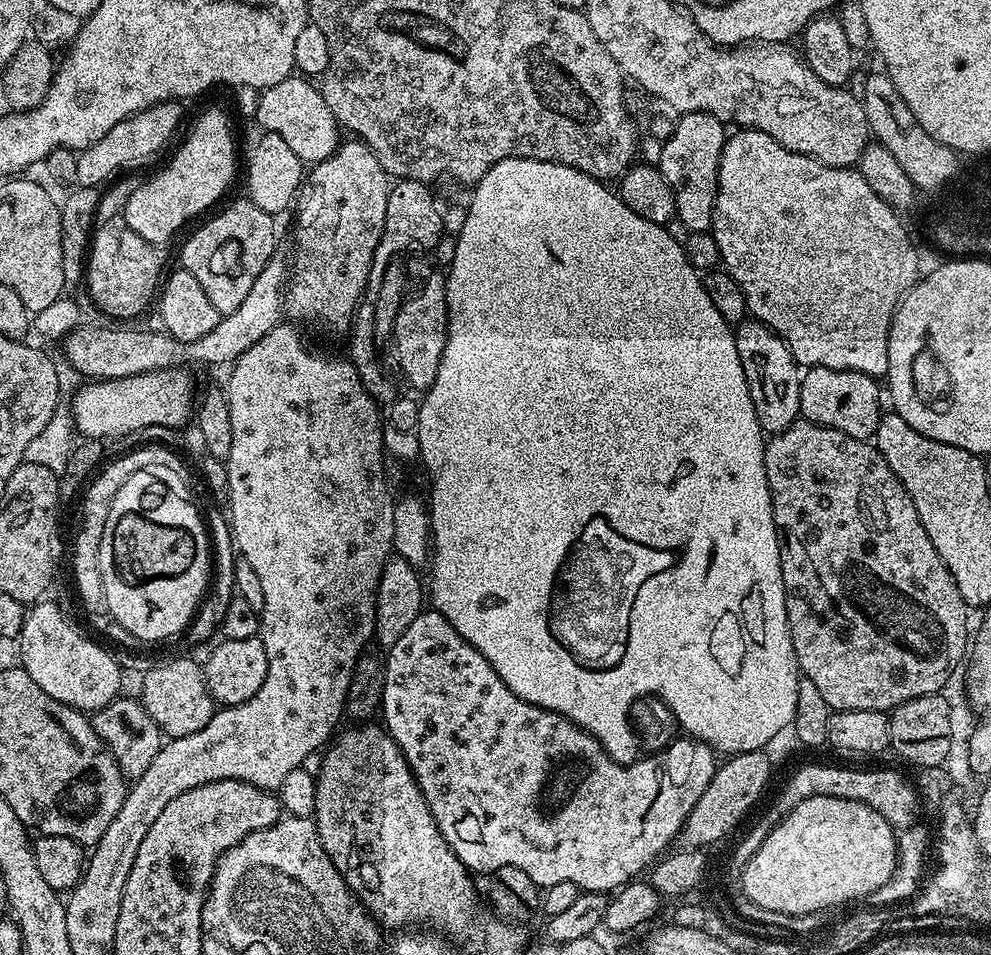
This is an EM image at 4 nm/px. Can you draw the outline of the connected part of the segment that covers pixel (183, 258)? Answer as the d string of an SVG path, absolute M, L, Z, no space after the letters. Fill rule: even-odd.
M247 198L228 204L217 216L211 216L181 246L178 264L194 274L194 278L198 278L202 290L206 290L210 297L210 302L214 302L214 310L223 314L242 306L250 286L254 286L266 262L277 255L276 224L272 221L275 220L273 213L254 206L254 202Z

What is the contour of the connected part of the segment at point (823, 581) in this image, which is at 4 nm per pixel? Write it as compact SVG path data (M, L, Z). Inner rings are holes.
M800 418L786 430L775 433L765 443L764 465L768 488L772 491L772 517L776 523L776 531L780 533L780 565L786 598L786 618L803 679L818 686L818 694L822 694L822 699L832 712L874 710L888 714L902 702L910 702L910 698L939 693L943 689L940 687L951 678L952 671L956 667L961 667L969 651L970 609L965 604L962 594L958 594L958 586L950 570L946 570L938 550L934 550L934 542L930 534L926 534L918 518L918 510L914 510L910 494L906 494L902 482L898 482L894 470L890 470L886 458L882 458L875 443L850 438L850 434L842 434L842 430L811 424L809 420Z

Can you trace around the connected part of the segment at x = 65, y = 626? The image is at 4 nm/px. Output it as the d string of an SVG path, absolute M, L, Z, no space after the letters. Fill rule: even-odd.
M48 599L33 603L24 613L18 637L19 667L24 668L26 674L30 674L30 678L50 694L50 698L85 714L97 712L121 695L120 668L103 643L95 644L90 637L83 636L60 613L59 606Z

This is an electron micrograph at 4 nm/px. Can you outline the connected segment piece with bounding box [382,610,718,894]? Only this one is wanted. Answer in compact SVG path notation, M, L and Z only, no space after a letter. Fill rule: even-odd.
M422 610L418 618L410 622L402 638L398 638L398 642L387 649L382 716L383 712L383 727L392 735L392 741L398 746L398 750L402 750L442 838L448 843L452 853L468 867L468 871L487 874L498 870L498 866L518 866L518 870L526 870L526 874L530 874L530 878L534 878L541 889L554 886L554 882L574 882L585 892L608 894L639 877L640 871L644 867L645 871L669 847L667 844L677 839L681 826L694 808L694 802L702 798L702 790L710 786L710 778L714 778L718 767L718 756L714 749L695 738L677 738L668 747L645 756L643 760L636 760L632 764L615 764L608 757L609 749L602 747L587 730L579 728L573 720L518 698L518 694L514 694L510 686L506 686L506 682L498 678L498 670L494 670L494 666L490 666L490 662L486 662L486 658L482 658L482 654L478 654L478 650L474 650L474 646L470 646L470 642L462 638L462 634L458 634L458 630L454 630L454 626L446 622L444 615L435 610Z

